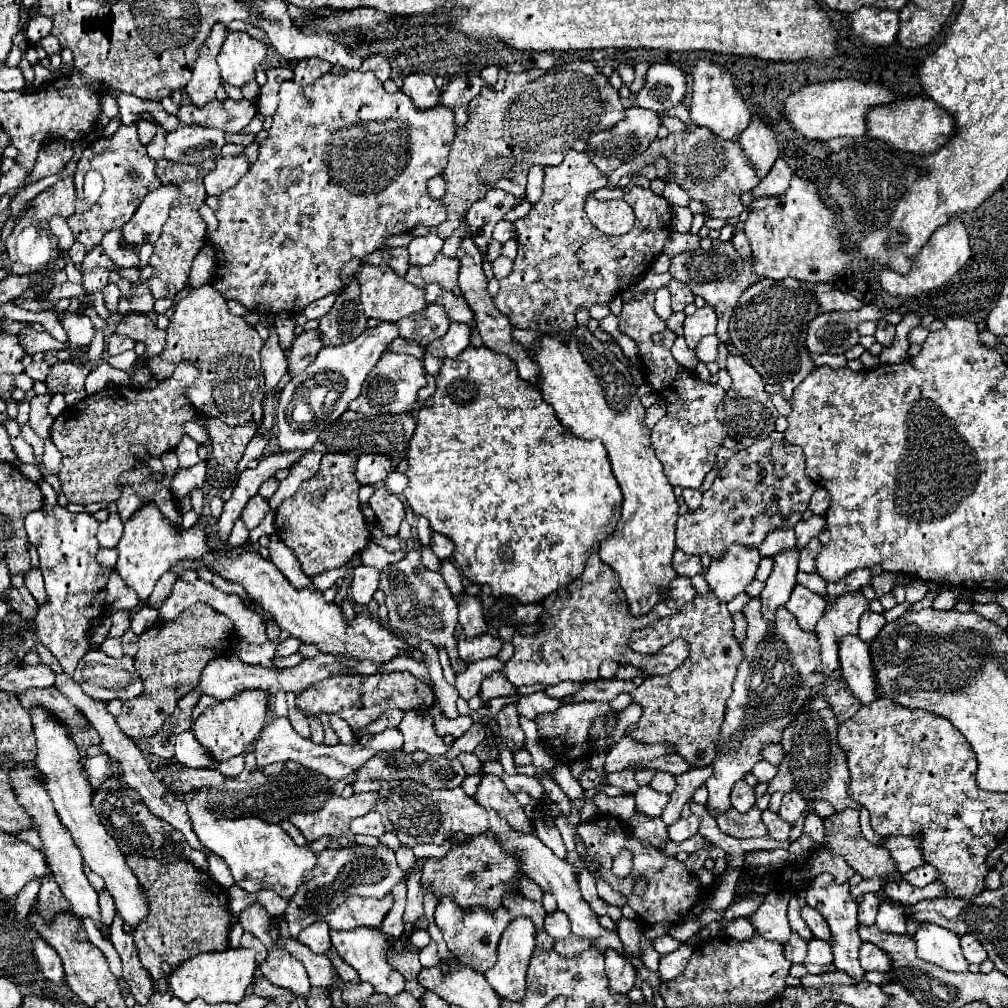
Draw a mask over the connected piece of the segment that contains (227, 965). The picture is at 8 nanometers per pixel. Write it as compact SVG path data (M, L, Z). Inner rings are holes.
M227 948L223 952L207 952L197 954L185 960L177 970L169 976L169 988L173 996L189 1002L193 998L203 998L209 1004L221 1002L239 1002L245 996L247 986L255 978L255 950L249 948Z

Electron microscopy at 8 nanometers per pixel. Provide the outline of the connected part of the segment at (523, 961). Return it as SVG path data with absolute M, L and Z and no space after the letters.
M519 916L511 922L511 926L503 932L501 940L499 940L499 958L497 958L497 964L485 972L485 978L487 982L491 984L491 988L503 998L503 1000L509 1000L509 1002L521 1002L527 994L527 988L525 988L525 976L527 976L527 964L529 964L529 958L533 954L533 948L535 948L535 928L533 928L533 922L525 916Z

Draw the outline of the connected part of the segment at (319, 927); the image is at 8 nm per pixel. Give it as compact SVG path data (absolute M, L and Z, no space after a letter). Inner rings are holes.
M315 922L307 928L301 930L299 938L301 944L309 946L315 954L325 954L331 948L331 940L329 940L329 926L325 922Z

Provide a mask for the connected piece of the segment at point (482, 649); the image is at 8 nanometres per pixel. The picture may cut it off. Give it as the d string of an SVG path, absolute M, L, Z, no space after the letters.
M461 634L459 642L457 642L459 658L465 660L467 664L473 664L473 662L489 658L489 656L497 656L499 650L501 650L501 638L493 638L489 634L477 636L473 640L465 640L465 636Z

